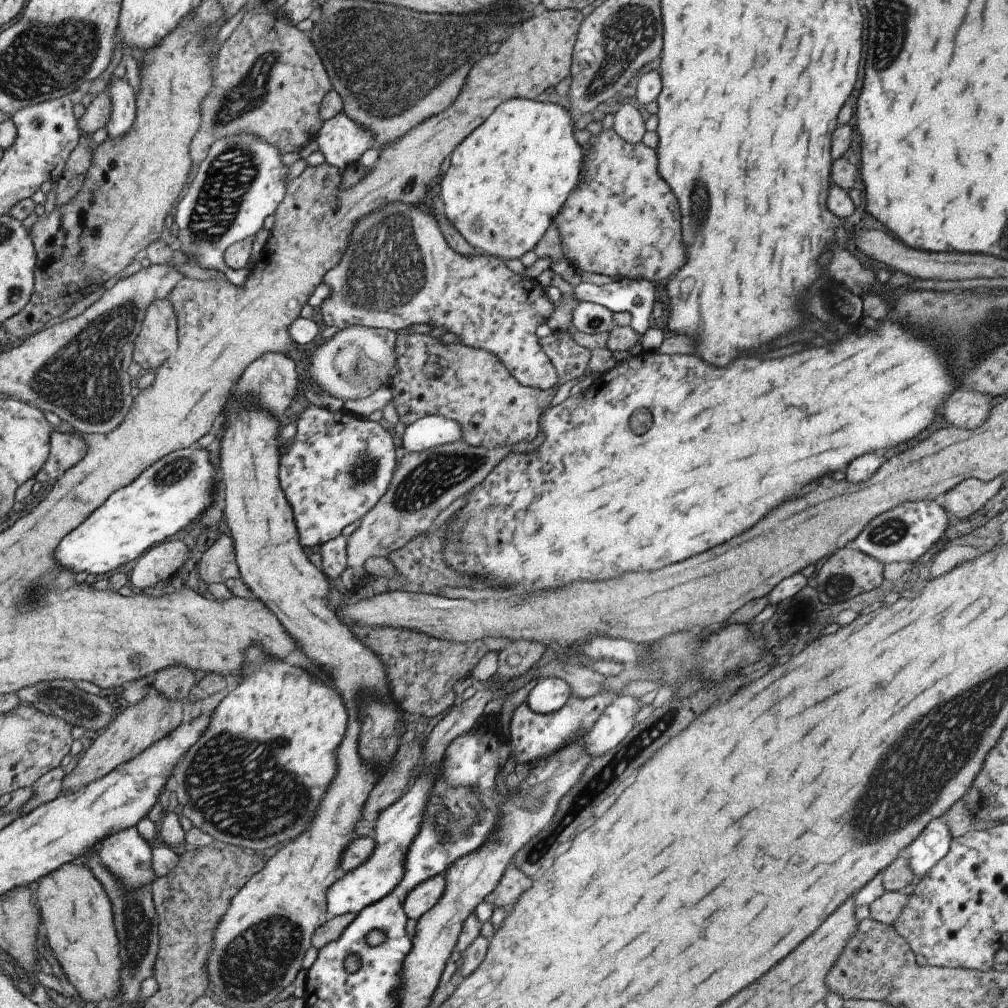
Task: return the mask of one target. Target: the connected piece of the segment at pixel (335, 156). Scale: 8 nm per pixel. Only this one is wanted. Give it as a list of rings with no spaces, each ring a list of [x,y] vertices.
[[[342,112],[325,119],[316,132],[314,140],[319,147],[319,152],[324,156],[324,162],[338,168],[341,172],[352,164],[358,164],[357,160],[359,160],[359,156],[363,154],[363,151],[375,144],[371,133],[363,131]]]

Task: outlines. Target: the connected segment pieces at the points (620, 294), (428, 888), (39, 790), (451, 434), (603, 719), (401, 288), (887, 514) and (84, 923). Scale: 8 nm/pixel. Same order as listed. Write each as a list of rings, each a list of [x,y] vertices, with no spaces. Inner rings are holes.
[[[615,278],[613,281],[597,286],[592,283],[580,282],[575,286],[572,286],[571,296],[575,302],[590,302],[595,304],[603,305],[607,307],[612,313],[613,312],[629,312],[631,314],[630,327],[637,333],[637,340],[625,350],[630,355],[636,355],[642,352],[640,342],[638,338],[642,335],[648,326],[647,319],[653,306],[653,291],[655,290],[655,284],[645,279],[627,279],[627,278]]]
[[[444,873],[418,884],[410,890],[402,904],[407,919],[417,920],[432,906],[437,904],[444,891]]]
[[[57,766],[42,774],[31,786],[31,796],[20,810],[20,814],[27,814],[39,805],[52,801],[62,793],[61,781],[64,777],[63,769]]]
[[[429,415],[405,427],[401,436],[404,453],[416,453],[431,447],[459,441],[461,429],[458,423],[439,415]]]
[[[617,696],[595,721],[584,738],[584,750],[591,761],[611,750],[631,730],[639,699]]]
[[[391,201],[381,205],[380,209],[375,209],[358,218],[352,224],[346,247],[340,259],[335,263],[333,268],[327,270],[322,276],[320,288],[324,289],[325,285],[330,289],[330,295],[325,297],[320,304],[321,320],[325,326],[333,326],[333,328],[336,326],[337,330],[341,330],[351,325],[359,325],[362,327],[383,327],[390,331],[401,330],[405,326],[419,323],[431,324],[434,327],[443,326],[443,328],[447,328],[446,332],[456,334],[457,338],[464,345],[473,348],[482,348],[497,356],[521,386],[547,390],[556,384],[554,366],[549,362],[545,354],[543,354],[541,347],[538,345],[538,337],[535,334],[535,329],[539,324],[546,322],[546,319],[553,310],[552,304],[545,296],[542,286],[535,281],[523,279],[518,274],[513,273],[503,263],[503,260],[497,257],[486,256],[485,254],[475,257],[464,257],[451,250],[446,238],[443,236],[438,220],[425,207],[418,207],[417,205],[407,204],[401,201]]]
[[[937,500],[917,501],[894,506],[872,518],[853,539],[855,548],[881,564],[908,562],[923,556],[948,529],[950,516]]]
[[[63,864],[59,870],[45,876],[37,886],[37,900],[57,898],[57,904],[39,904],[41,920],[49,948],[55,952],[62,976],[85,1002],[115,1001],[120,993],[119,944],[111,922],[111,908],[107,894],[99,882],[83,866]],[[63,894],[63,902],[59,898]]]

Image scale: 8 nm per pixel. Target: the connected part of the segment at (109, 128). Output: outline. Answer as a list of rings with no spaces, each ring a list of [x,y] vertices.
[[[111,76],[105,92],[110,98],[110,117],[104,127],[108,137],[114,139],[123,136],[131,128],[136,109],[135,97],[125,76],[122,78]]]

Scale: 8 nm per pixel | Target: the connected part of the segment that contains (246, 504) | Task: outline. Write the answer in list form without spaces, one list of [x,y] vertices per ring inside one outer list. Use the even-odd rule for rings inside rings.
[[[231,403],[222,420],[222,435],[218,440],[218,474],[221,484],[221,511],[228,526],[238,572],[245,586],[279,618],[283,628],[299,642],[299,650],[323,672],[331,670],[335,690],[341,694],[345,708],[347,702],[355,702],[357,692],[385,694],[384,670],[379,654],[373,654],[361,644],[361,639],[349,634],[350,629],[334,615],[327,603],[327,578],[315,568],[303,553],[298,541],[292,512],[278,481],[279,433],[281,426],[273,413],[255,403]]]

